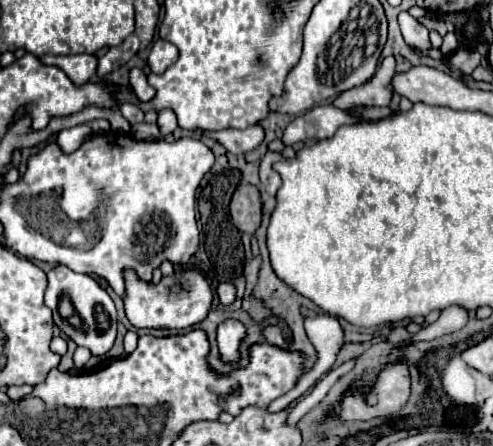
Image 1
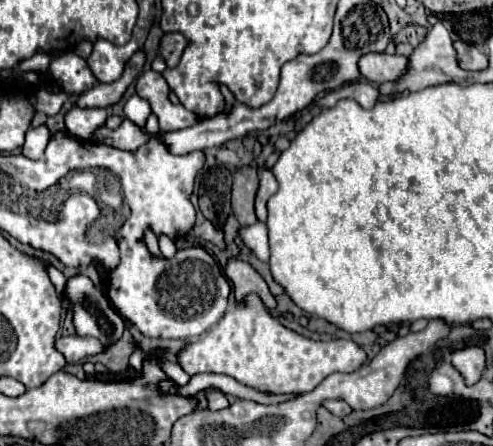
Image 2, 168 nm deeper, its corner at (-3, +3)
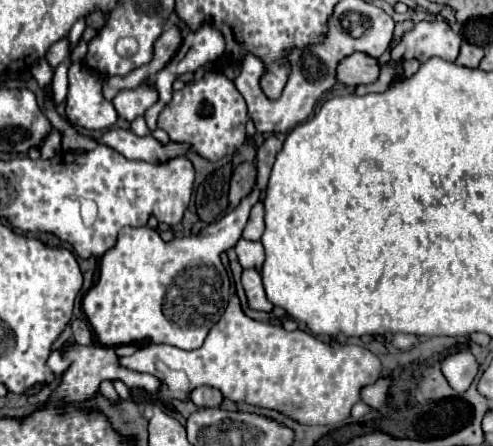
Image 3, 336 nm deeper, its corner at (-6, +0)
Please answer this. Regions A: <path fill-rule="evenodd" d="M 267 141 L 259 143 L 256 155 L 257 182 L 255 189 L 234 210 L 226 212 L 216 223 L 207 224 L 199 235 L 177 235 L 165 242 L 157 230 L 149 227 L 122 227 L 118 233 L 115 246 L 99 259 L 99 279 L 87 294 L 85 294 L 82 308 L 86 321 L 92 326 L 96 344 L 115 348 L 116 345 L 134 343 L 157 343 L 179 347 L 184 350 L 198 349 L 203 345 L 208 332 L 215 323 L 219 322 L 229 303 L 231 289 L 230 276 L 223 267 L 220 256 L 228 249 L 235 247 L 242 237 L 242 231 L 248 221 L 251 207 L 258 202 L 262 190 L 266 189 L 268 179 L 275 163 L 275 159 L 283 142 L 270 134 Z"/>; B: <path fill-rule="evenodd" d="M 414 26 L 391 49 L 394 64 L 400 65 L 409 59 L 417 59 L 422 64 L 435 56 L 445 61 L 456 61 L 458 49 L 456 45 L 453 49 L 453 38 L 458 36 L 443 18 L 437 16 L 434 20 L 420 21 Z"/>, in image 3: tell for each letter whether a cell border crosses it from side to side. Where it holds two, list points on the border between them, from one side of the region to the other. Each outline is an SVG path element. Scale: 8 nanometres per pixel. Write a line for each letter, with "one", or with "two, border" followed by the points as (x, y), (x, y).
A: one
B: one

